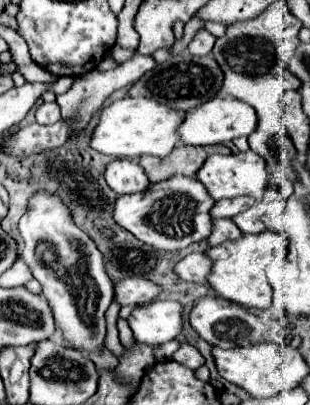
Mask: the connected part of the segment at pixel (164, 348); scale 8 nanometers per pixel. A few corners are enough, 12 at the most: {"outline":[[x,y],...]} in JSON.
{"outline":[[173,339],[155,349],[157,361],[169,359],[181,341]]}

